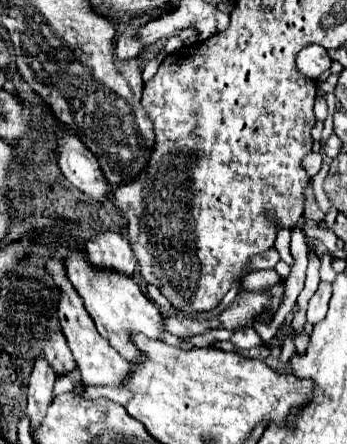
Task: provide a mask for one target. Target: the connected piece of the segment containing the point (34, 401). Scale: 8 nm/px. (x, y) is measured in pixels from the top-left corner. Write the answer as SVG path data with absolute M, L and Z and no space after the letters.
M39 355L33 363L31 369L31 379L29 379L29 405L27 405L27 417L31 417L31 427L45 417L45 409L51 405L51 391L55 383L55 371L47 363L43 355Z

